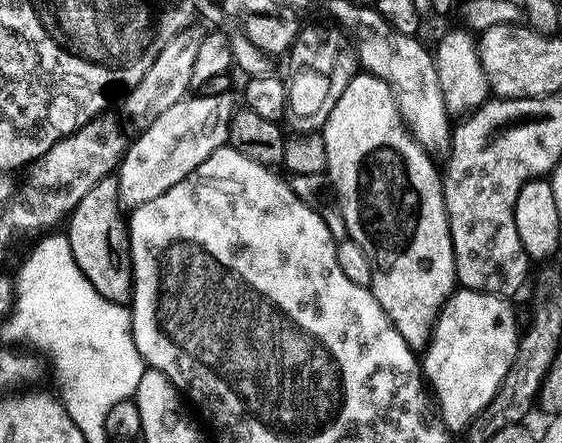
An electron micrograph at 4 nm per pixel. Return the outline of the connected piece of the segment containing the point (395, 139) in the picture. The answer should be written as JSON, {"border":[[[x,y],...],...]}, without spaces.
{"border":[[[360,71],[357,74],[357,77],[348,86],[344,85],[339,90],[339,97],[334,101],[334,111],[330,111],[328,122],[322,127],[327,159],[326,177],[330,182],[331,188],[332,185],[336,188],[334,201],[339,208],[342,219],[346,223],[347,240],[358,243],[358,247],[362,247],[362,251],[372,268],[372,283],[370,288],[374,299],[382,307],[382,311],[390,319],[390,323],[398,331],[398,335],[402,335],[402,339],[406,339],[406,343],[410,348],[413,351],[424,351],[427,350],[429,342],[432,339],[436,328],[436,321],[440,318],[441,310],[447,304],[448,298],[452,296],[458,285],[454,251],[452,250],[452,236],[450,235],[450,227],[448,226],[448,212],[444,206],[442,173],[441,170],[436,170],[436,165],[432,162],[435,160],[408,132],[408,126],[400,118],[400,109],[396,106],[396,100],[390,91],[390,87],[386,83],[382,83],[382,79],[378,79],[372,73]]]}

